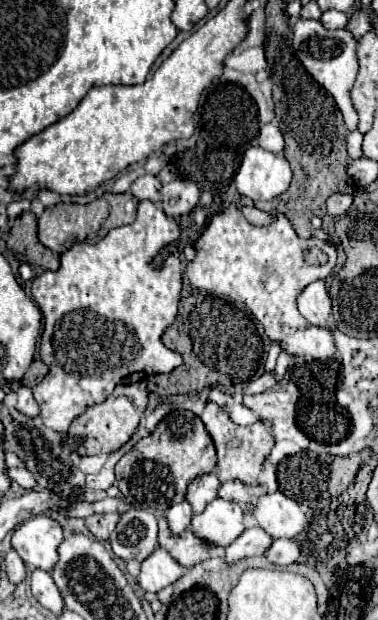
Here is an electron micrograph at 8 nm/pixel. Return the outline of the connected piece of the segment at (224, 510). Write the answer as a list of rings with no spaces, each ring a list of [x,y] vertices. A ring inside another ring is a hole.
[[[216,498],[204,512],[194,514],[192,530],[214,546],[228,546],[244,532],[244,512],[236,502]]]

